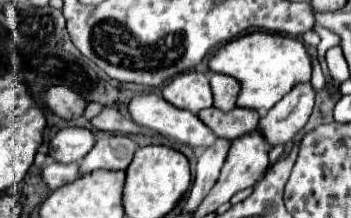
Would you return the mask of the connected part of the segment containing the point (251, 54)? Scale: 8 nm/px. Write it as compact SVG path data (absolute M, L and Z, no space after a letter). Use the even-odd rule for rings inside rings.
M260 30L222 44L210 58L208 68L216 74L236 78L240 82L236 106L258 110L260 114L268 112L284 94L288 94L294 88L294 84L308 82L312 76L312 62L300 38Z

